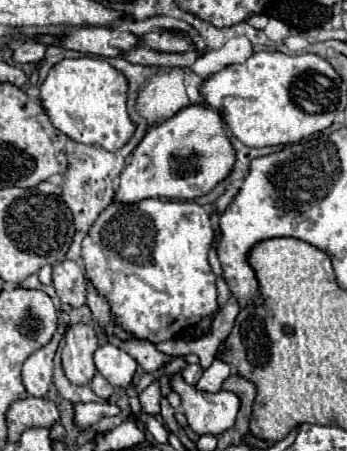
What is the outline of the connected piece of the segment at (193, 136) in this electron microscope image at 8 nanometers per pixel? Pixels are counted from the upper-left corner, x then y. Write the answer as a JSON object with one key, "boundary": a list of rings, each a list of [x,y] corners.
{"boundary":[[[185,106],[177,116],[157,124],[133,150],[133,160],[121,172],[119,188],[113,202],[135,204],[145,198],[193,200],[207,194],[215,184],[225,180],[235,164],[235,150],[223,130],[223,118],[207,106]]]}

